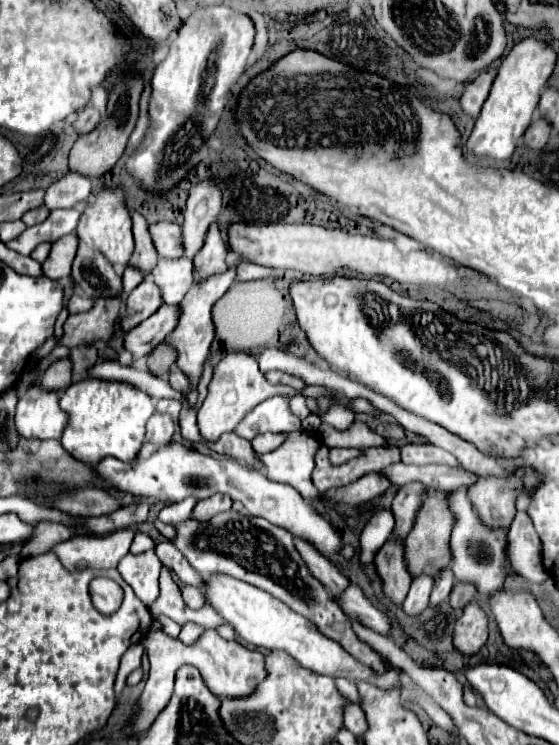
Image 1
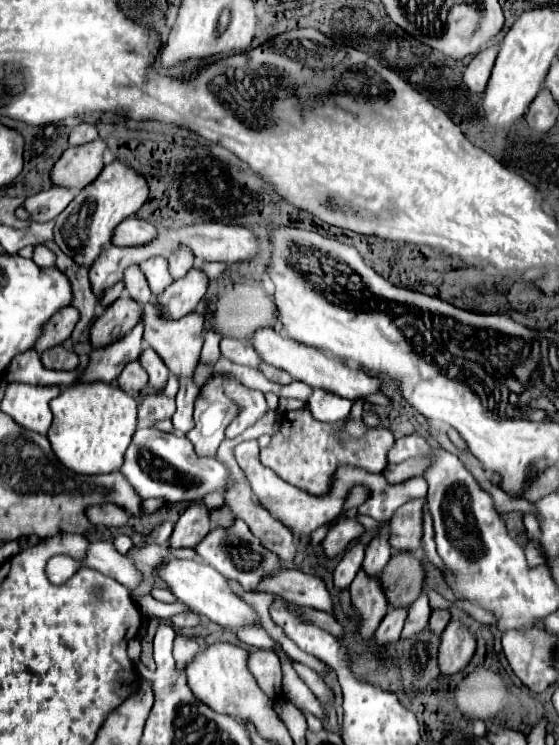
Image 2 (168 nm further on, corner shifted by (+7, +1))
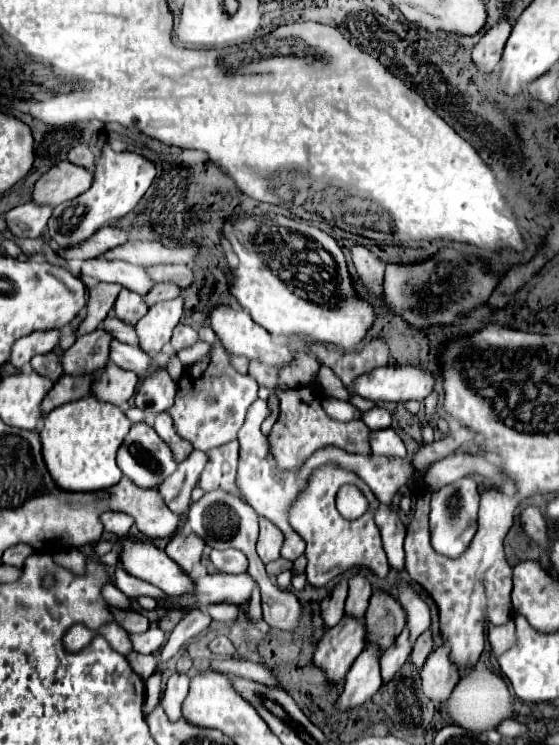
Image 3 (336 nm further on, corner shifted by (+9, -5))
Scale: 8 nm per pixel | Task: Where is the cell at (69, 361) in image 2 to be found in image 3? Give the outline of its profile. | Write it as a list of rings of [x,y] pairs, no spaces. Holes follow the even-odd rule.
[[[55,351],[51,353],[45,353],[45,355],[35,355],[31,359],[31,367],[33,371],[37,371],[39,375],[51,379],[53,383],[63,375],[63,367],[59,363],[59,355]]]

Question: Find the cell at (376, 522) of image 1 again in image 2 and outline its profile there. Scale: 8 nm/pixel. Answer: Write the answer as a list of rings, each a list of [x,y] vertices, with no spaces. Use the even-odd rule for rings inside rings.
[[[357,543],[343,555],[343,559],[339,561],[339,565],[333,571],[333,583],[335,583],[337,589],[345,589],[345,587],[351,585],[351,581],[357,575],[357,571],[361,569],[361,561],[365,557],[365,549],[367,549],[365,543]]]

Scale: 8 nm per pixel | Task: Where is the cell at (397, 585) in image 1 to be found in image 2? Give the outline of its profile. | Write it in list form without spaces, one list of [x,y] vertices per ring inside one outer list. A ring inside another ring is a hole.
[[[361,569],[351,583],[351,601],[361,615],[361,637],[371,637],[389,611],[389,601],[381,589],[379,575],[373,577]]]

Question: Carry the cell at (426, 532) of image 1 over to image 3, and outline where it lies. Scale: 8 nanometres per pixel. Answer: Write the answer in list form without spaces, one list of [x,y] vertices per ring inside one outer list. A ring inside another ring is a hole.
[[[375,591],[369,601],[369,609],[363,617],[367,631],[367,645],[377,643],[377,647],[391,647],[397,635],[405,627],[405,611],[399,601],[389,591]]]

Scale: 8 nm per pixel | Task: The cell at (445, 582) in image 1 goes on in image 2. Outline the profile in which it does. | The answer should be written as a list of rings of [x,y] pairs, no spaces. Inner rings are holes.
[[[421,593],[421,595],[409,605],[409,615],[407,615],[405,629],[403,629],[401,637],[409,637],[409,635],[413,635],[413,633],[423,631],[423,627],[429,623],[429,615],[431,615],[429,597],[427,597],[427,593]]]

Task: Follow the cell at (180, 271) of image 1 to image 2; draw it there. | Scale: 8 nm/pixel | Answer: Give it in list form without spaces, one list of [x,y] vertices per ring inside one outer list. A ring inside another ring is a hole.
[[[165,257],[147,259],[147,261],[141,263],[141,269],[143,269],[143,273],[147,277],[147,283],[149,283],[155,297],[159,297],[173,283],[173,277],[167,269],[167,259]]]

